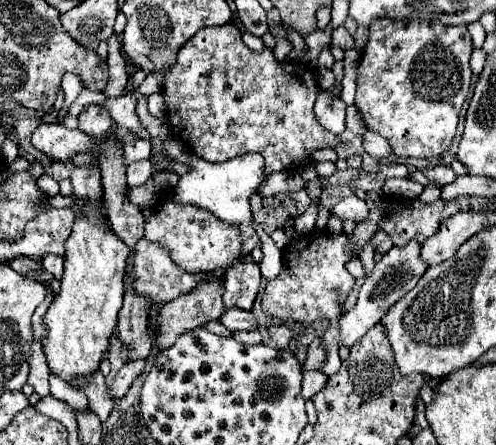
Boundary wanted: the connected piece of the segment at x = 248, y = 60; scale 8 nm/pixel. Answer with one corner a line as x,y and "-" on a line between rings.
228,23
198,31
198,35
194,35
194,39
180,49
176,65
164,77
162,95
168,105
168,125
172,137
182,141
182,145
198,157
220,163
234,159
236,155
256,151
266,159
266,173
296,173
308,163
312,151
332,147
336,143
336,135
326,131
316,121
312,111
320,91
322,89
318,87
310,67
292,61
278,61
268,47
262,53
248,49
240,39
238,27

